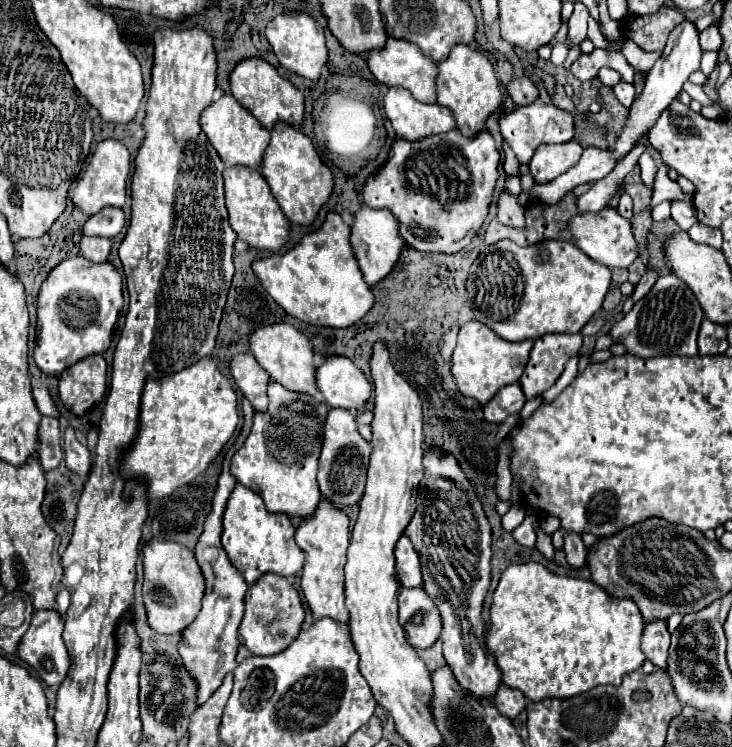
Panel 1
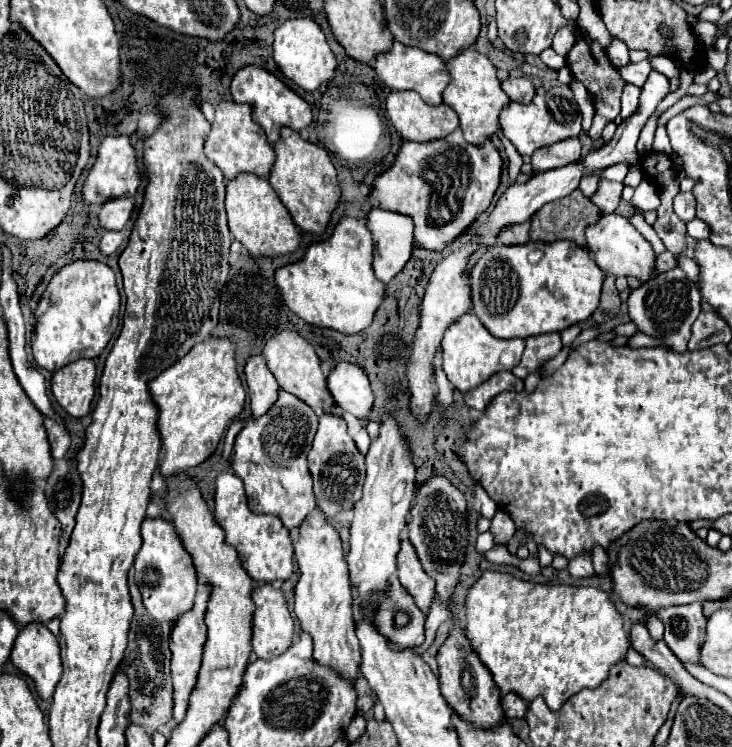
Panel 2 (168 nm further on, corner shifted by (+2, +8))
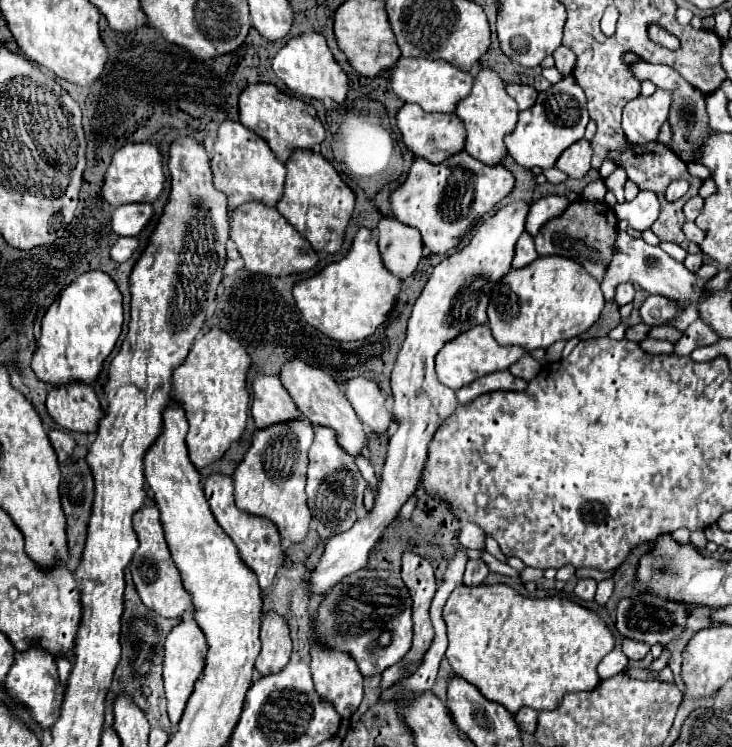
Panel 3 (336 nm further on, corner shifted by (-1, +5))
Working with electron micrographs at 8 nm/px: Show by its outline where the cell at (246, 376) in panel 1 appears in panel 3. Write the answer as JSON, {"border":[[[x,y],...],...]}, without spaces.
{"border":[[[257,375],[253,381],[253,405],[251,415],[257,429],[269,427],[273,423],[283,423],[299,417],[291,395],[281,385],[281,379],[275,375]]]}

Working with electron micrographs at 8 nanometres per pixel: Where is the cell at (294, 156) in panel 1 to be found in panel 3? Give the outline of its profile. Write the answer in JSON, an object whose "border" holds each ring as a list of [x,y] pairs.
{"border":[[[311,149],[293,151],[285,163],[285,169],[287,179],[283,197],[277,203],[279,213],[313,245],[315,251],[339,251],[355,205],[353,191],[343,183],[335,167],[321,153]]]}

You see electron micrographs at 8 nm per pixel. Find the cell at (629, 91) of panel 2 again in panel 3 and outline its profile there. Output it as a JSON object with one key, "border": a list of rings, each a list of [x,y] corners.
{"border":[[[657,89],[651,97],[639,95],[623,109],[623,131],[635,145],[645,145],[657,139],[659,127],[667,119],[673,95]]]}

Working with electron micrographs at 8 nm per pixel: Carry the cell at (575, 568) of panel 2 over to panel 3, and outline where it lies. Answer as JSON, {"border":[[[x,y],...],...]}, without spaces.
{"border":[[[587,577],[587,579],[579,579],[577,585],[575,585],[575,595],[585,599],[585,601],[591,601],[595,597],[595,589],[597,589],[597,581]]]}

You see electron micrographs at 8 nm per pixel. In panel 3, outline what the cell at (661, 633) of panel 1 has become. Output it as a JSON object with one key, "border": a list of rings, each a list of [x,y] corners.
{"border":[[[623,639],[623,653],[629,657],[629,659],[643,659],[647,653],[651,651],[651,645],[647,643],[637,643],[635,639]]]}

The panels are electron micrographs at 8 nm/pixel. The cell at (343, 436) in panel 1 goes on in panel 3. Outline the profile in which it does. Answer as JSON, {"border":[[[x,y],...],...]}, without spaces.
{"border":[[[315,425],[315,441],[309,449],[309,471],[307,471],[307,497],[313,513],[313,527],[323,539],[347,531],[357,519],[363,507],[365,479],[359,473],[355,459],[347,451],[341,451],[337,433],[329,427]]]}

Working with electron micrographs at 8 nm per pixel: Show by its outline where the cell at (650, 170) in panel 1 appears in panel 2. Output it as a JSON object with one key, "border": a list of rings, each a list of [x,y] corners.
{"border":[[[642,178],[640,186],[636,188],[632,200],[628,202],[632,208],[636,208],[640,214],[648,212],[648,210],[656,210],[660,206],[660,198],[658,198],[658,190],[656,186],[648,180],[648,178]]]}

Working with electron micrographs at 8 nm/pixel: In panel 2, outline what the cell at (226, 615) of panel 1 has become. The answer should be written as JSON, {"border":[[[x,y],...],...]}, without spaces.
{"border":[[[198,584],[198,592],[196,592],[196,602],[192,606],[192,610],[188,610],[186,614],[182,614],[170,634],[170,652],[172,652],[172,660],[170,660],[170,672],[172,672],[172,686],[174,686],[174,720],[182,722],[184,720],[184,712],[188,708],[188,696],[196,684],[196,676],[200,670],[200,658],[202,658],[202,648],[206,642],[206,624],[204,624],[204,612],[206,612],[206,604],[210,598],[210,588],[206,584]]]}

